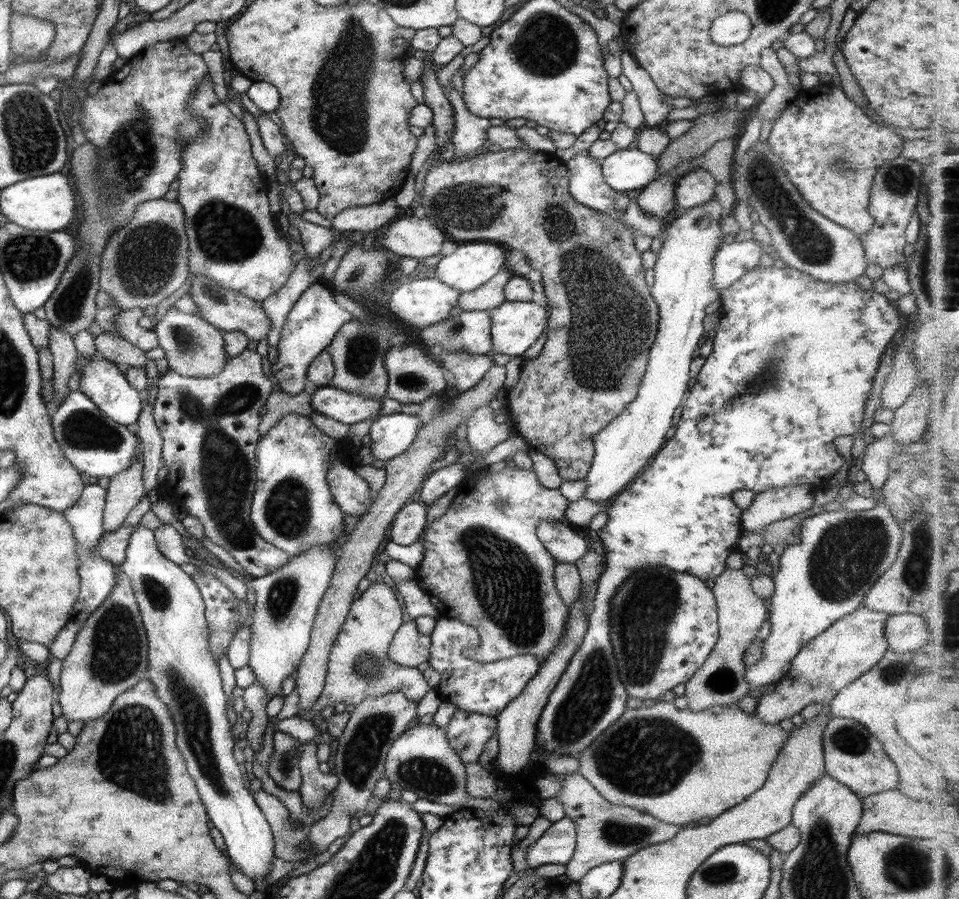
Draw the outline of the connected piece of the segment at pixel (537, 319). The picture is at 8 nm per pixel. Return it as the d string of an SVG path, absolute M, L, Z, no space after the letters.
M506 302L490 311L492 348L498 354L521 357L547 330L547 309L534 302Z

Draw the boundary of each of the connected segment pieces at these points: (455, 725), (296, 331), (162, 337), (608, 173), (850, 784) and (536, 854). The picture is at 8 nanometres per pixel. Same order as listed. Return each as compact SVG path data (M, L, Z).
M458 709L445 730L452 748L466 764L478 762L484 744L488 742L492 736L492 728L496 726L495 717Z
M316 282L301 294L281 330L278 341L278 360L272 365L273 378L278 380L282 392L289 395L300 394L305 388L307 372L312 361L332 344L340 327L354 317L334 301L334 292L329 283Z
M171 306L161 321L154 326L158 344L166 353L169 368L182 376L206 378L220 374L230 360L224 352L224 333L198 315L176 310Z
M635 147L618 150L601 160L602 176L617 193L640 192L650 181L658 178L657 160Z
M832 717L823 734L826 773L860 797L899 788L899 776L883 744L859 722Z
M563 817L553 822L546 833L531 845L527 862L530 868L543 864L561 864L570 862L575 851L577 824L572 817Z

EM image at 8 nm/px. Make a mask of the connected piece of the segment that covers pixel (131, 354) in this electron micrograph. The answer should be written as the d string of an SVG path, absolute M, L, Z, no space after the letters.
M104 331L93 340L97 354L116 365L144 367L148 362L146 354L137 347L134 340L127 341Z

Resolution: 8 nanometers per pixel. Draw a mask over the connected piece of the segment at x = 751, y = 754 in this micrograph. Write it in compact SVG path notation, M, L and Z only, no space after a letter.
M660 702L650 708L626 709L624 714L611 724L584 752L578 754L580 761L579 773L603 796L608 802L620 806L629 806L638 811L643 811L662 822L668 824L690 824L700 818L714 818L720 816L725 810L744 802L753 792L759 791L768 778L772 764L775 763L780 749L791 731L785 731L779 724L766 724L758 720L755 715L746 714L736 706L714 705L700 712L692 712L690 709L678 709L673 703Z

